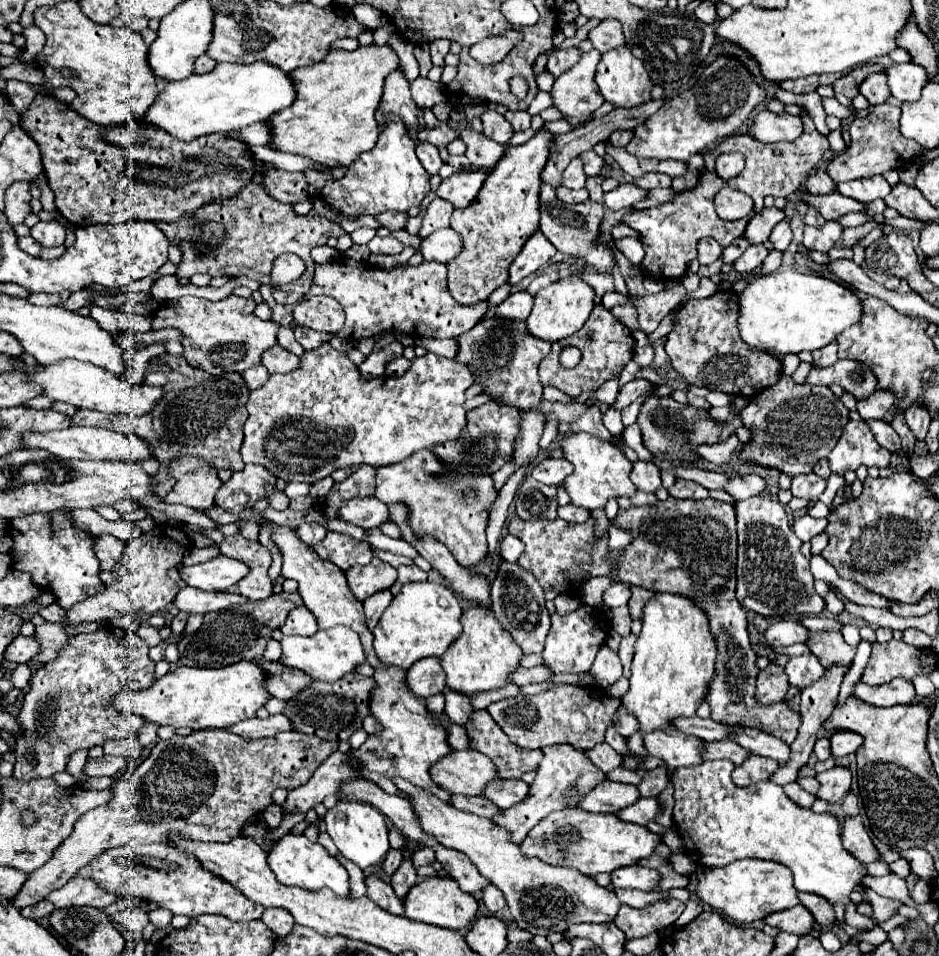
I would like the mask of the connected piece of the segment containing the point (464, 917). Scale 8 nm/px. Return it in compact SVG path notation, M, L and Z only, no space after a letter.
M429 878L421 884L415 884L405 896L403 906L405 906L405 916L409 920L417 920L417 922L425 922L425 924L433 924L449 930L467 928L473 922L479 908L477 900L471 894L463 892L453 878Z

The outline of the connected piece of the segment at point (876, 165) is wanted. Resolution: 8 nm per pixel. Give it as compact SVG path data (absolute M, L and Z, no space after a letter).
M881 104L871 108L869 116L855 118L851 122L851 146L845 150L845 154L837 154L827 166L827 174L831 176L833 184L883 174L885 170L899 168L899 164L907 164L923 154L923 148L917 142L899 134L899 112L901 108L897 104Z

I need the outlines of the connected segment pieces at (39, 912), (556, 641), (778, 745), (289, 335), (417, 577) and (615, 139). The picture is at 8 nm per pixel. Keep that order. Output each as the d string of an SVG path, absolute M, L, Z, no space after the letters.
M41 900L39 904L35 904L35 906L33 906L33 914L31 914L31 918L33 918L33 920L45 918L45 916L49 916L53 910L55 910L55 908L53 908L53 904L49 904L47 900Z
M581 604L577 610L569 614L551 614L551 630L545 640L545 650L543 650L543 664L553 672L553 674L581 674L589 672L597 650L601 644L607 640L607 622L603 614L597 608L591 608L587 604Z
M733 726L731 730L731 740L737 742L741 748L749 750L751 754L759 754L765 758L775 758L779 764L785 764L789 760L789 746L783 744L779 738L769 736L761 730L755 728L743 728L743 726Z
M281 326L279 332L277 332L277 344L281 348L285 348L287 352L295 354L295 356L303 356L303 348L297 344L295 336L293 336L293 330L287 328L287 326Z
M399 566L397 572L399 572L399 576L397 576L395 584L393 584L393 588L389 588L393 592L393 596L397 596L401 586L407 582L425 582L427 580L427 572L423 572L417 566Z
M617 130L609 136L609 142L613 146L627 146L629 144L629 138L633 136L633 130Z

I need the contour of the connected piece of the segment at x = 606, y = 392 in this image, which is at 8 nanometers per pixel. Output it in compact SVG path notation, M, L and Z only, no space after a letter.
M619 378L608 380L593 394L593 396L589 396L589 398L585 400L585 406L593 406L593 402L605 402L605 404L613 406L616 402L619 390Z

